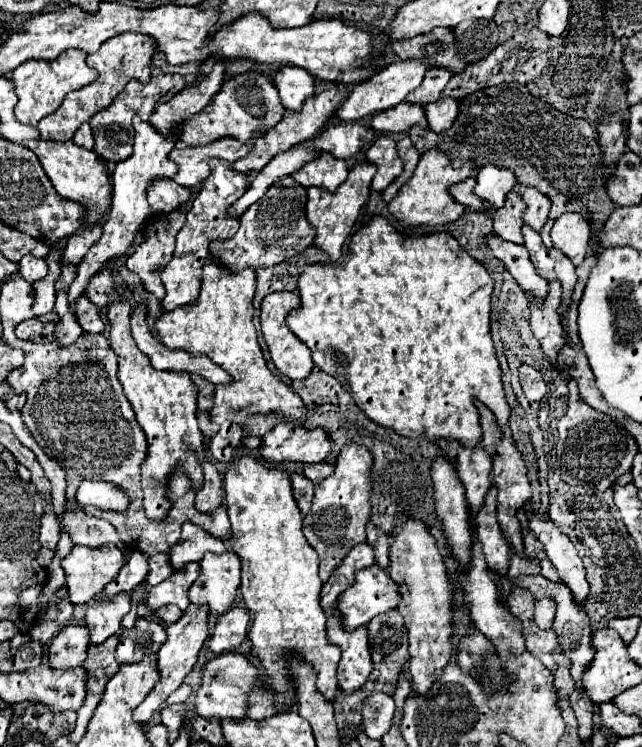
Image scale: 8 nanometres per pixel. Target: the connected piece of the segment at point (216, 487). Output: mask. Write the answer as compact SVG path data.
M208 460L202 462L202 466L204 466L204 486L196 494L196 506L200 512L210 514L216 506L222 504L222 498L224 498L222 478L220 478L218 470Z

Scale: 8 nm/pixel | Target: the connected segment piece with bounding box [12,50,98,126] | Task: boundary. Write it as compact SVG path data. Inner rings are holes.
M66 50L64 56L60 54L52 62L28 60L12 72L12 80L16 86L16 94L18 94L18 104L14 108L14 114L22 124L38 126L38 122L44 116L58 110L58 106L62 104L62 100L68 92L74 92L86 84L92 84L96 78L98 78L98 72L88 68L86 54L82 50Z

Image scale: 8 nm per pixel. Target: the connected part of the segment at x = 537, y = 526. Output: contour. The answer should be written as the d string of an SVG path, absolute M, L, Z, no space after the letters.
M528 512L528 518L530 530L534 538L542 542L546 556L558 570L560 582L564 582L570 588L576 604L584 604L590 592L590 584L586 582L586 572L574 544L556 528L552 520L540 520L532 512Z

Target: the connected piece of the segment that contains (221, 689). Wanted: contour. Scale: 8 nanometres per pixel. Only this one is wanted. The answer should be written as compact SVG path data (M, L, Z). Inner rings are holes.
M224 652L210 662L206 662L202 672L202 684L196 692L194 712L200 716L218 716L224 718L244 718L246 716L246 698L254 686L258 670L238 652Z

